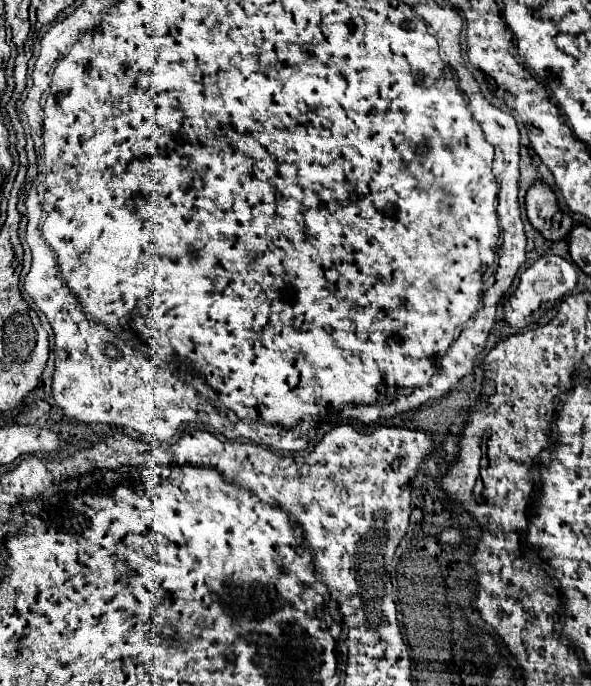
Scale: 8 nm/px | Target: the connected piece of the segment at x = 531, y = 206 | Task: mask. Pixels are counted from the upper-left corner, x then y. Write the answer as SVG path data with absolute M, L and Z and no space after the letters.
M541 180L533 182L527 190L527 218L535 230L547 240L563 240L573 228L571 216L563 214L557 206L555 192Z

